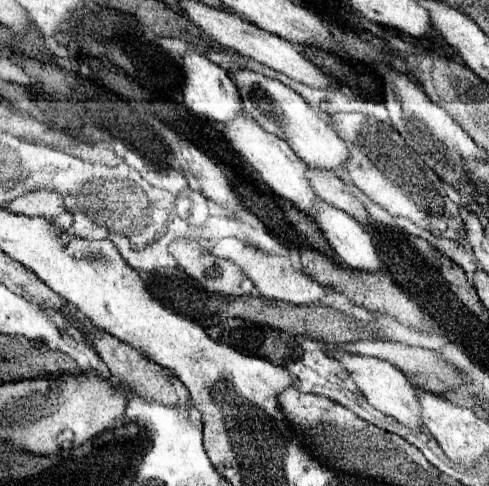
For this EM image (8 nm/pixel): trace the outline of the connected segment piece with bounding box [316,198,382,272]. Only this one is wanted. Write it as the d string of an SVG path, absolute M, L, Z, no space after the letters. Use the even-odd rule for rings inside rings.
M318 198L316 222L322 230L324 240L330 244L340 262L350 268L360 268L368 272L380 270L382 262L372 244L372 238L352 216Z

